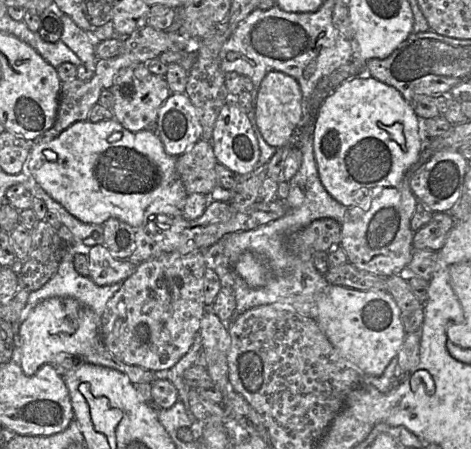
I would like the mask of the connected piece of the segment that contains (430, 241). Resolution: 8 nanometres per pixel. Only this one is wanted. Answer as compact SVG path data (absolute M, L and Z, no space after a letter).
M435 212L430 222L414 232L413 249L439 251L453 227L455 220L448 212Z

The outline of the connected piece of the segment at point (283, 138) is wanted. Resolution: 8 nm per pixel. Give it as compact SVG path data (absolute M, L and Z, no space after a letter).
M268 72L260 83L255 103L256 124L264 140L272 147L288 144L301 118L302 95L298 82L285 73Z

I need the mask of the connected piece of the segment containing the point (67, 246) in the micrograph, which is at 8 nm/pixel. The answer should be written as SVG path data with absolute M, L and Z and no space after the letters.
M63 225L57 230L57 232L60 238L64 241L64 255L59 268L56 274L45 285L43 285L40 289L29 293L26 308L23 308L23 314L27 315L35 305L45 299L52 297L72 297L88 306L95 313L100 329L100 319L106 309L108 301L121 288L123 282L107 286L99 286L95 284L89 276L80 275L74 267L74 255L83 254L88 257L92 247L84 245L81 240L75 240L72 233Z

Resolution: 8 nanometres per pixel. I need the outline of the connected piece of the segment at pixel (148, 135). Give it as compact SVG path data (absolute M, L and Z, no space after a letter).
M114 118L96 123L75 122L55 138L46 142L31 142L27 169L37 184L78 220L102 225L109 218L117 218L134 228L150 214L153 202L165 202L183 209L186 190L176 171L176 157L167 154L156 132L132 132Z

